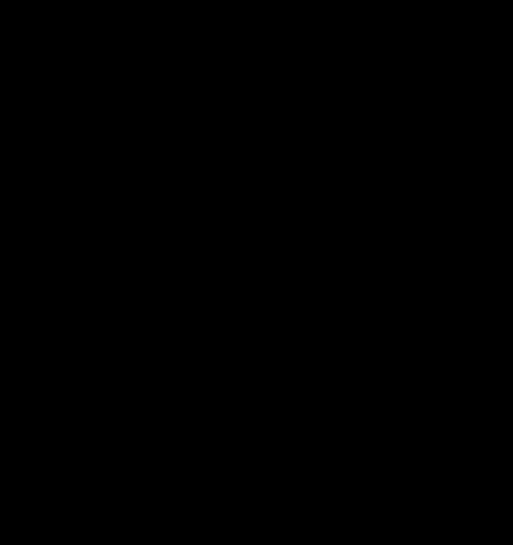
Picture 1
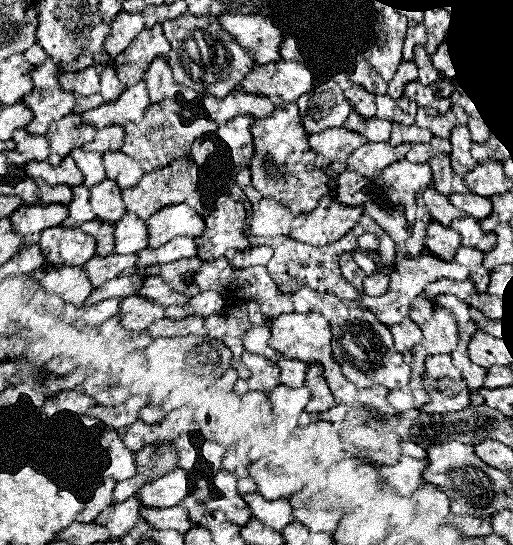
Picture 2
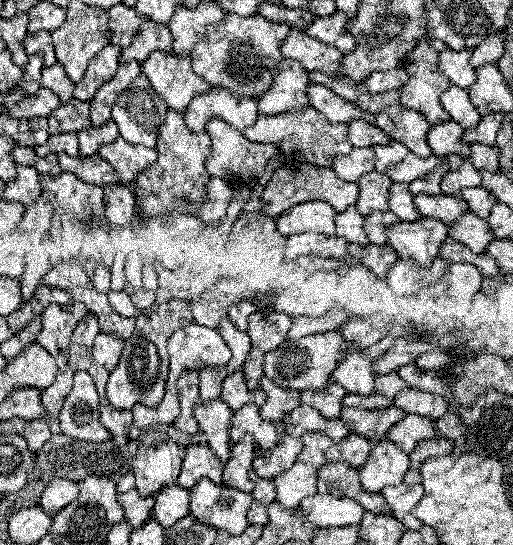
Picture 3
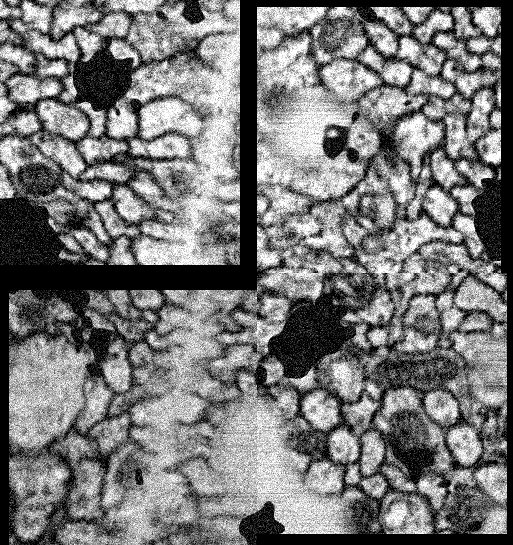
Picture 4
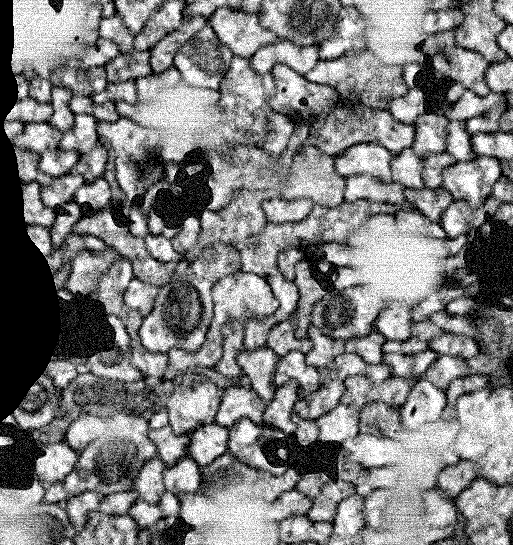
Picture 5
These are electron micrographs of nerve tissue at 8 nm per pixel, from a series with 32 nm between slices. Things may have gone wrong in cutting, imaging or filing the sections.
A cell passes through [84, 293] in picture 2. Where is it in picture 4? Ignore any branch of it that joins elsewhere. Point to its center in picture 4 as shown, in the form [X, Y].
[64, 153]

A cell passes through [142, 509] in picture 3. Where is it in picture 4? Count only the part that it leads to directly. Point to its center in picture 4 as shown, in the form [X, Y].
[358, 417]

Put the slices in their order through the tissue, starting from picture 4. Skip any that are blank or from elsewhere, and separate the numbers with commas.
4, 2, 5, 3

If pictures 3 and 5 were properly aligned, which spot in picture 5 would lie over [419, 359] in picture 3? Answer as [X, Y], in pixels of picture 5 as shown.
[449, 304]

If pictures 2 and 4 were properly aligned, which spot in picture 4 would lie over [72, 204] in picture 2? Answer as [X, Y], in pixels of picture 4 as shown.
[68, 80]

